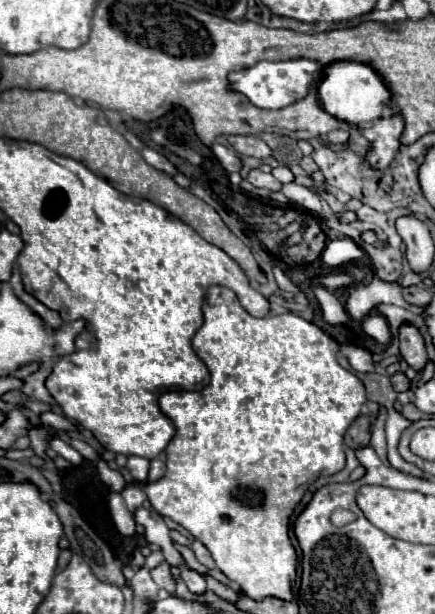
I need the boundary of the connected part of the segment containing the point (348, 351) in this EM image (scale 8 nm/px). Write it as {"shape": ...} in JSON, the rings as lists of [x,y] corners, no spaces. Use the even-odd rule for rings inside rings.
{"shape":[[[342,345],[340,351],[348,357],[348,361],[350,361],[354,371],[360,371],[360,373],[372,373],[374,371],[372,355],[366,349],[354,347],[354,345]]]}

